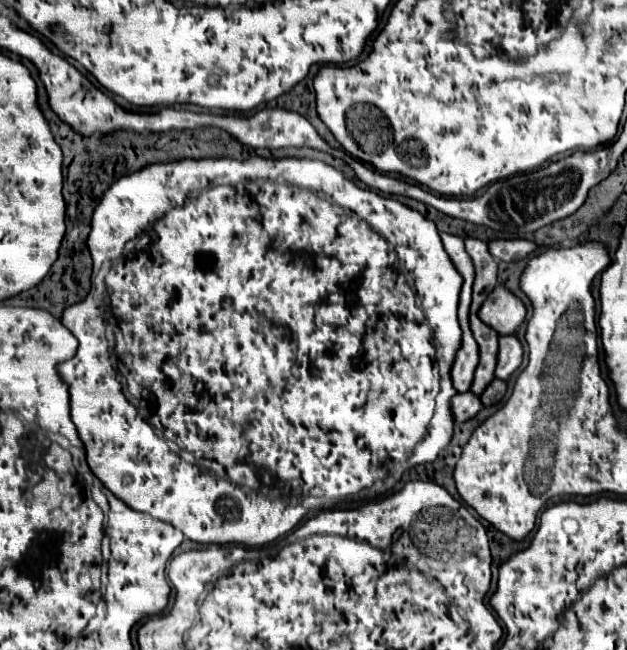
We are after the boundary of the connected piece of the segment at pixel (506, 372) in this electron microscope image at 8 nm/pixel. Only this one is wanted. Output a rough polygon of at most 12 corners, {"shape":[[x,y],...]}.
{"shape":[[514,335],[498,339],[494,377],[506,381],[522,363]]}

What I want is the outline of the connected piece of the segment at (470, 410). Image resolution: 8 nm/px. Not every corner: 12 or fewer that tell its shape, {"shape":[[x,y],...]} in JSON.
{"shape":[[470,391],[454,395],[454,421],[464,423],[482,409]]}

